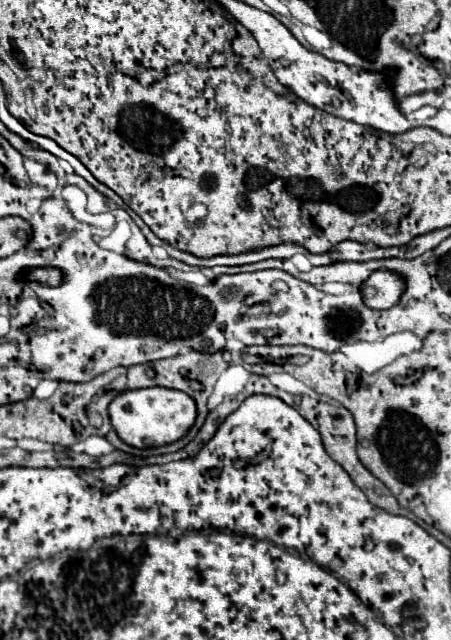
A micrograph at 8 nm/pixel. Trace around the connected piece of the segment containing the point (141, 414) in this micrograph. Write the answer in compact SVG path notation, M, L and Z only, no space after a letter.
M166 387L124 391L110 403L110 421L124 443L136 449L160 447L174 443L188 433L196 421L196 403L190 395Z

